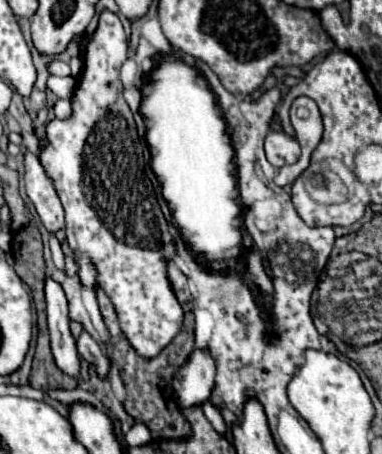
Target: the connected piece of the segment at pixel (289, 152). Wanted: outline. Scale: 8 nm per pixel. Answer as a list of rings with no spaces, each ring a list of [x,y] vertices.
[[[276,131],[268,133],[268,137],[264,141],[264,149],[266,149],[268,161],[274,167],[284,167],[284,165],[296,163],[298,155],[300,155],[298,141],[286,133],[276,133]]]

